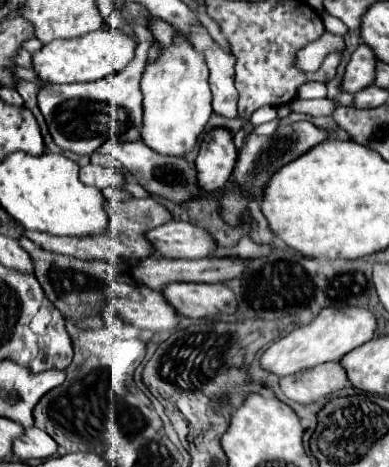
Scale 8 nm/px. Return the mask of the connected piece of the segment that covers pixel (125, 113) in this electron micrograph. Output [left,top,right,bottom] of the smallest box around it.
[37,27,153,155]

